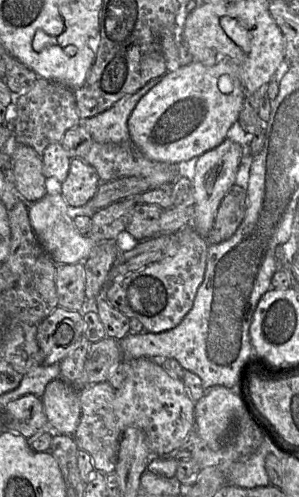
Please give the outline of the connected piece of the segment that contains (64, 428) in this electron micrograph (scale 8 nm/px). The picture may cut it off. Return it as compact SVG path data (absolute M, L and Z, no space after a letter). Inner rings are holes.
M58 378L47 385L41 399L48 428L56 434L74 437L81 416L79 392Z

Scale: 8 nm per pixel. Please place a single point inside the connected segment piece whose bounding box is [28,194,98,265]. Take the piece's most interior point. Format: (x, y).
(51, 218)

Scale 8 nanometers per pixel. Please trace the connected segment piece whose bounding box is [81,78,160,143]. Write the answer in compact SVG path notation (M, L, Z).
M155 78L134 94L117 101L109 109L82 120L81 125L99 143L130 142L127 122L139 100L149 92L160 78Z

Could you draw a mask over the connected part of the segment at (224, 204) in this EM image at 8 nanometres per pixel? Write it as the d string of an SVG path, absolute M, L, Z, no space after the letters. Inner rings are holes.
M236 183L223 197L211 231L206 236L210 245L230 239L242 223L247 209L247 192Z

